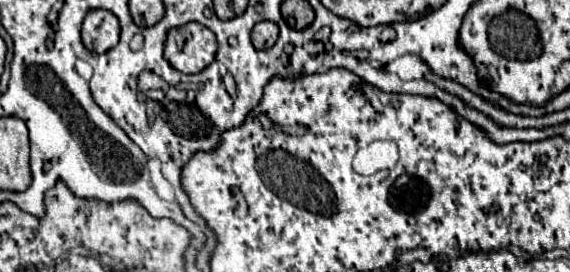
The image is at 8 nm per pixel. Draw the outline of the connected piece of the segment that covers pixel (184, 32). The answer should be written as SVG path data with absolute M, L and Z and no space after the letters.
M185 23L167 33L165 59L181 73L203 71L217 53L217 41L211 29L201 23Z

